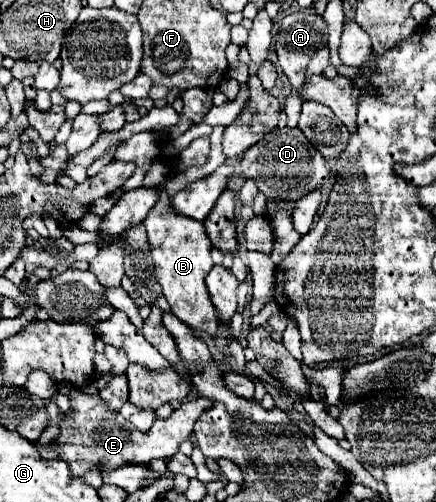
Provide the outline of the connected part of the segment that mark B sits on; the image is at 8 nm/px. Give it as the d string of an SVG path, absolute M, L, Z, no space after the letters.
M160 192L158 204L154 204L154 208L144 218L144 226L148 232L150 252L156 266L156 280L162 286L162 292L172 312L190 328L216 336L218 318L216 318L214 304L210 302L210 294L206 292L206 282L204 282L206 274L214 266L210 258L212 244L206 238L204 224L198 220L190 220L186 216L174 214L174 210L170 208L168 194Z

